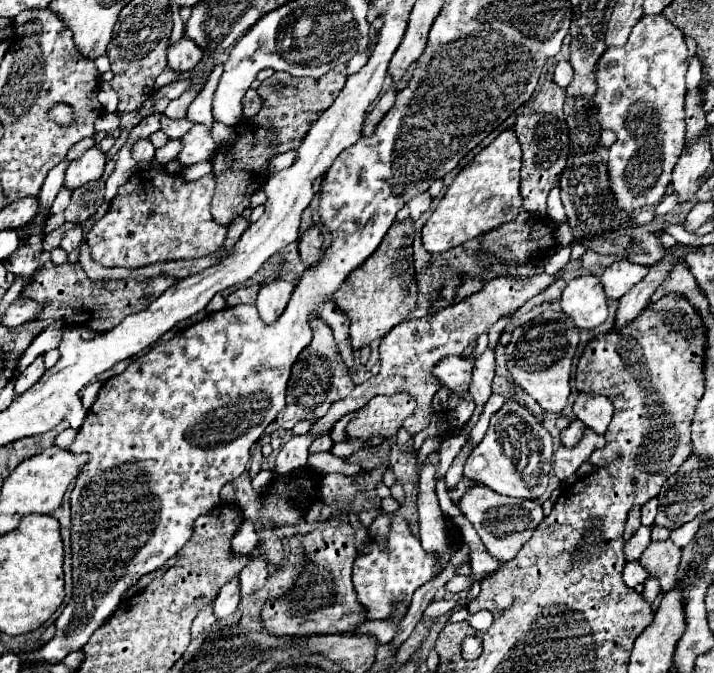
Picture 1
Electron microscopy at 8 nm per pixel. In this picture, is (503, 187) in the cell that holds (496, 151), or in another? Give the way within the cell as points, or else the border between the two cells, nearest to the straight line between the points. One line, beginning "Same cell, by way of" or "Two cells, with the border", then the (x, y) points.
Same cell, by way of (504, 169)

